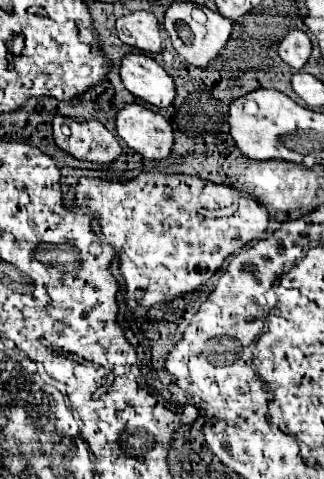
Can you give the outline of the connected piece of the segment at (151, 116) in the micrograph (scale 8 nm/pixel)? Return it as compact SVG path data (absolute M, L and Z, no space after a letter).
M126 103L118 109L116 131L130 149L152 161L162 161L172 149L170 123L140 103Z

